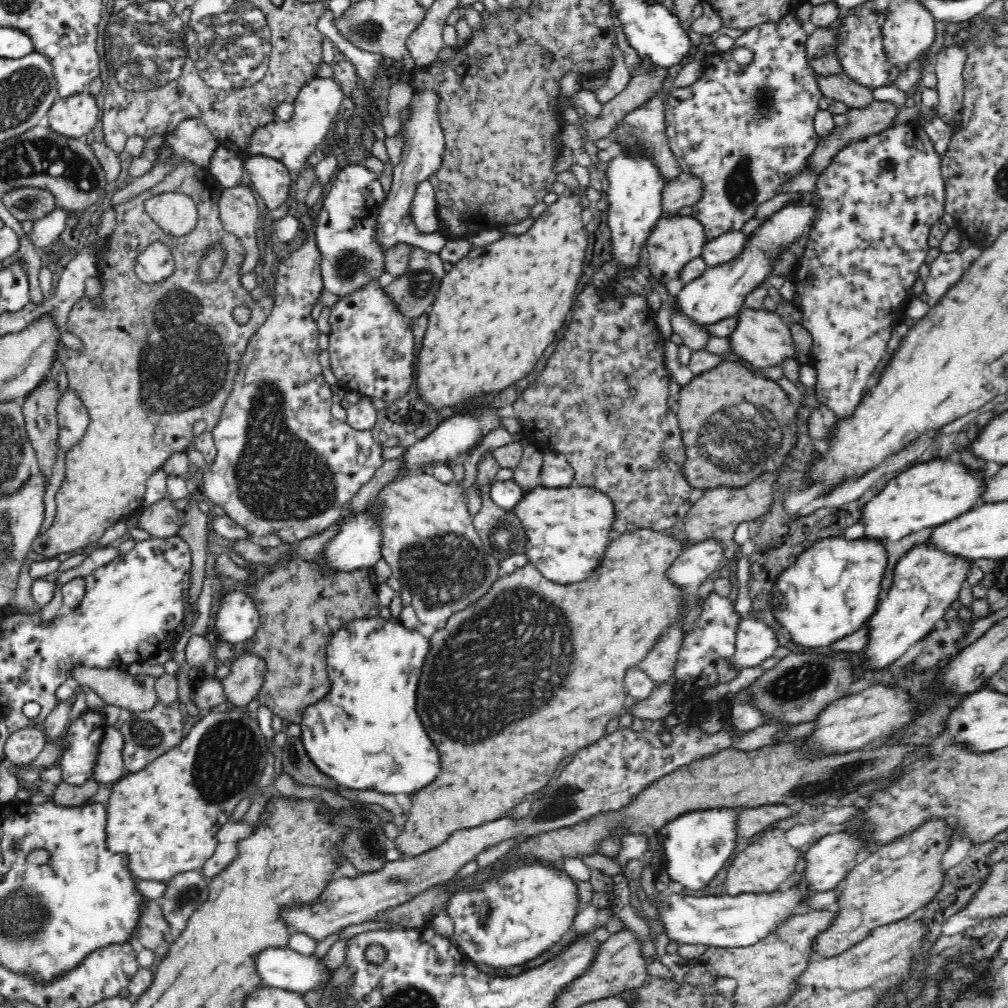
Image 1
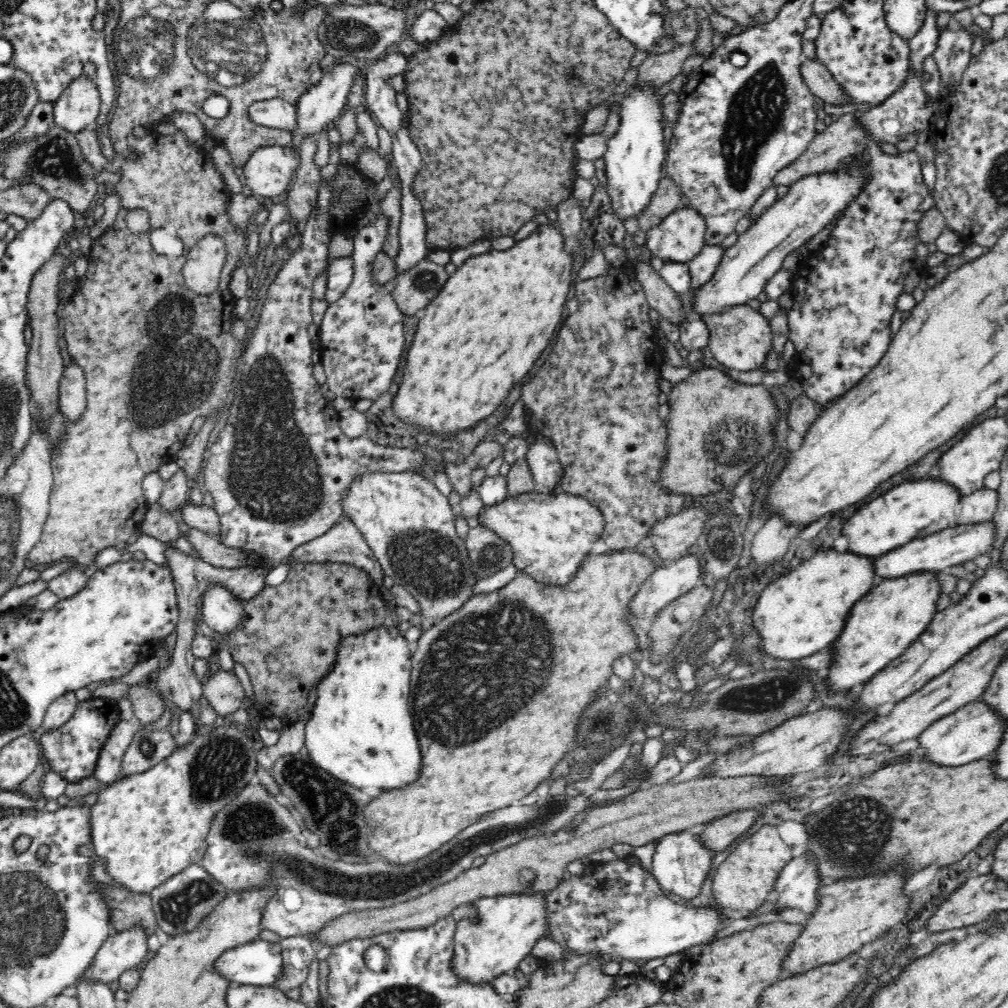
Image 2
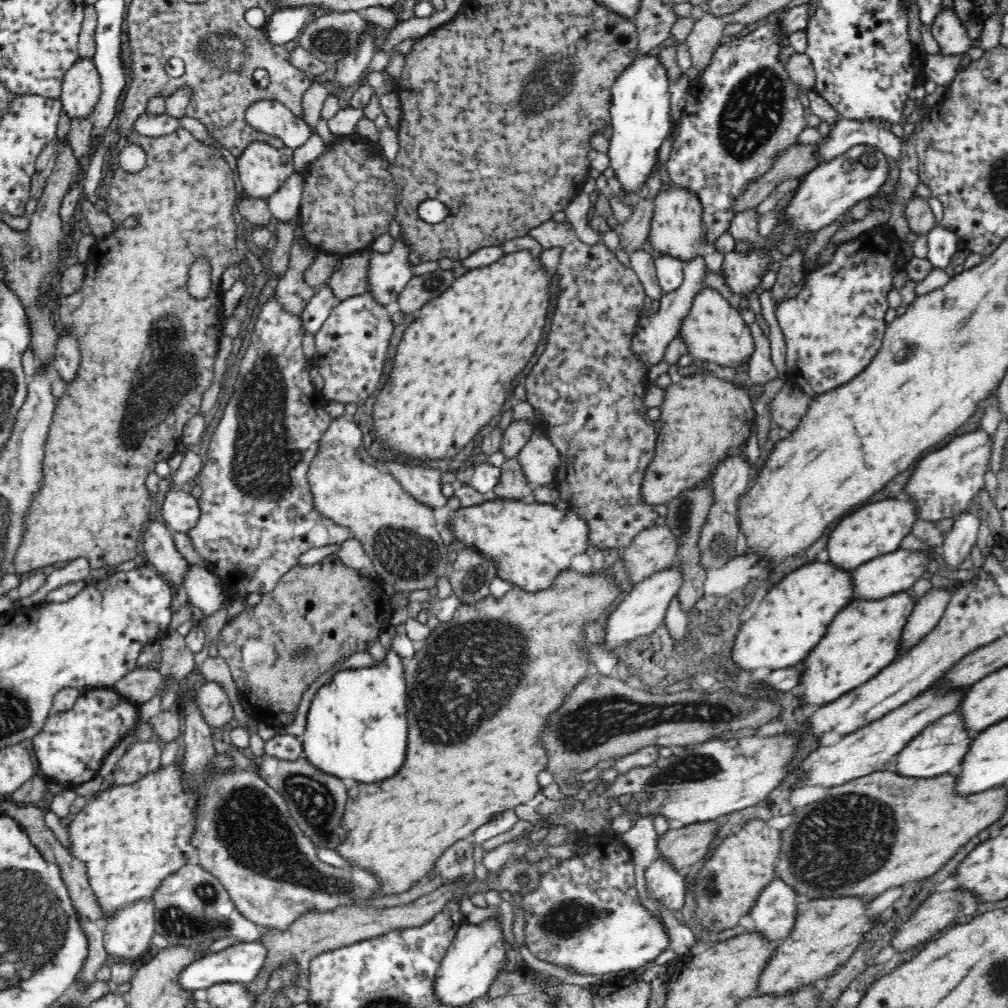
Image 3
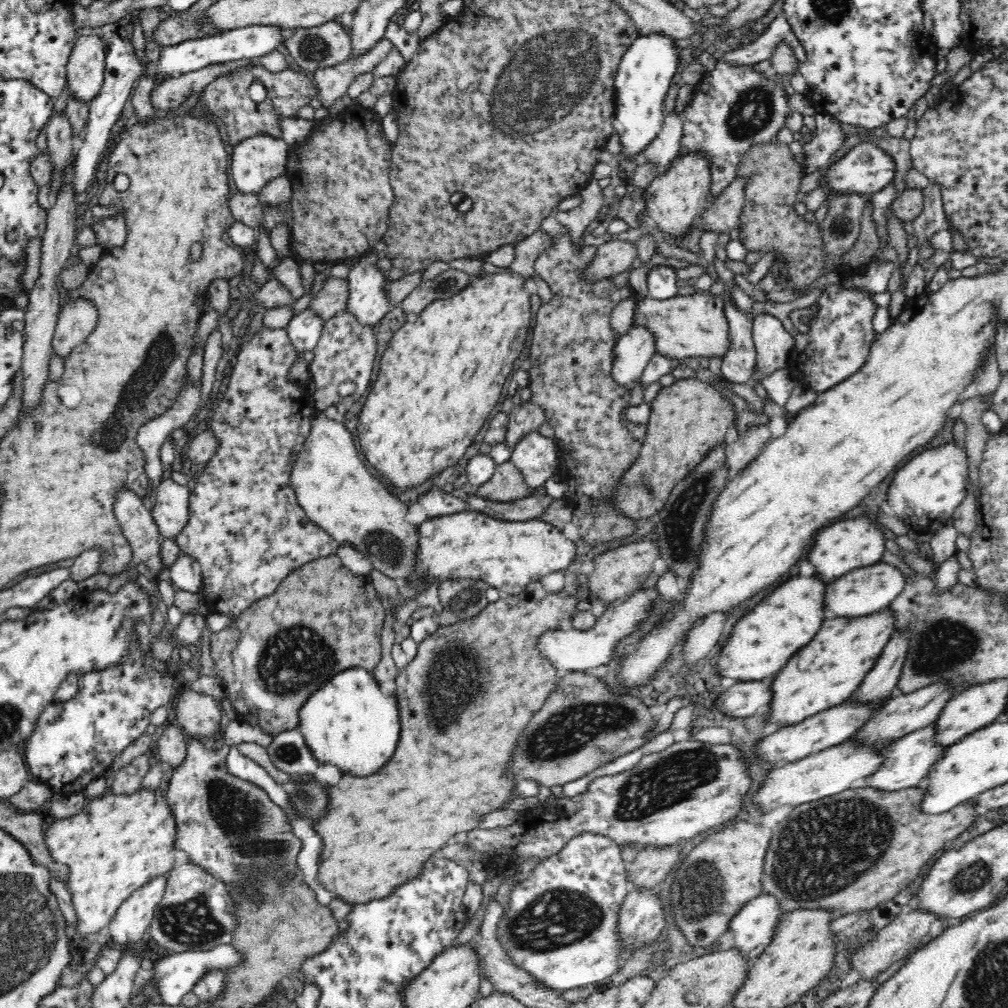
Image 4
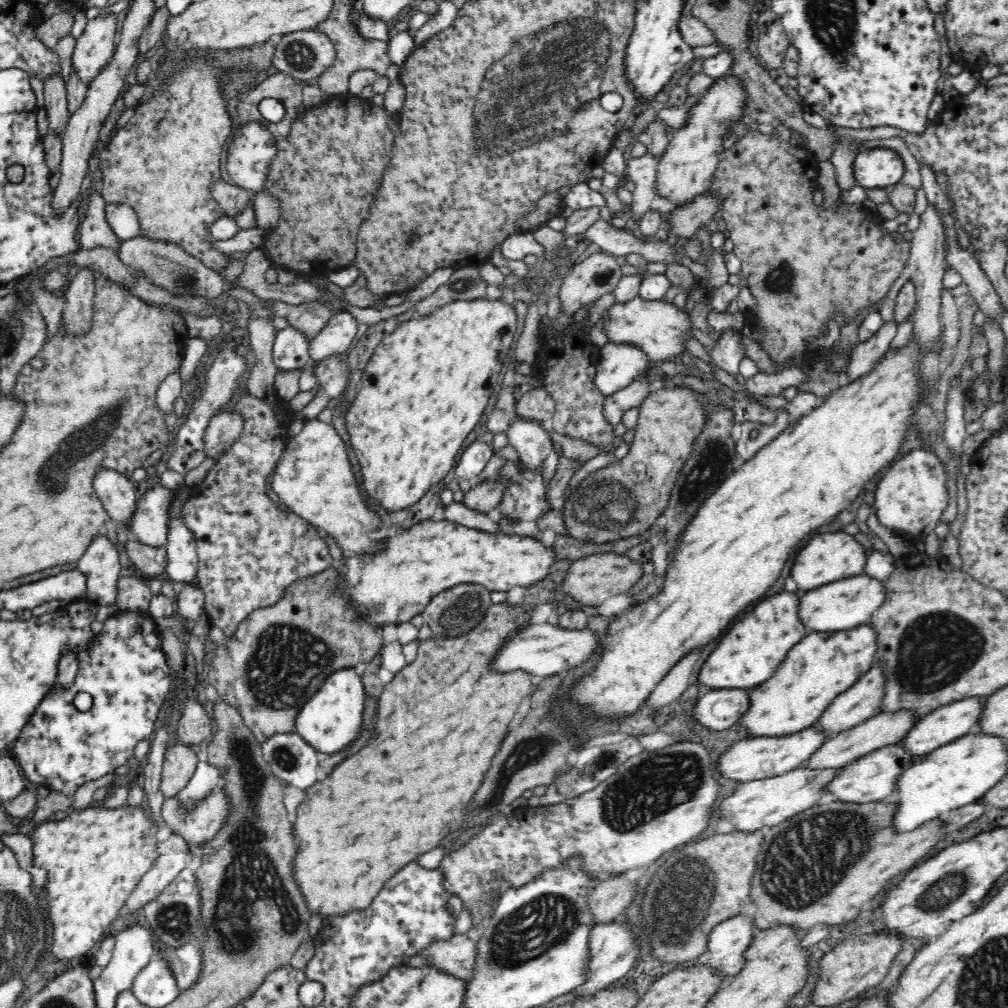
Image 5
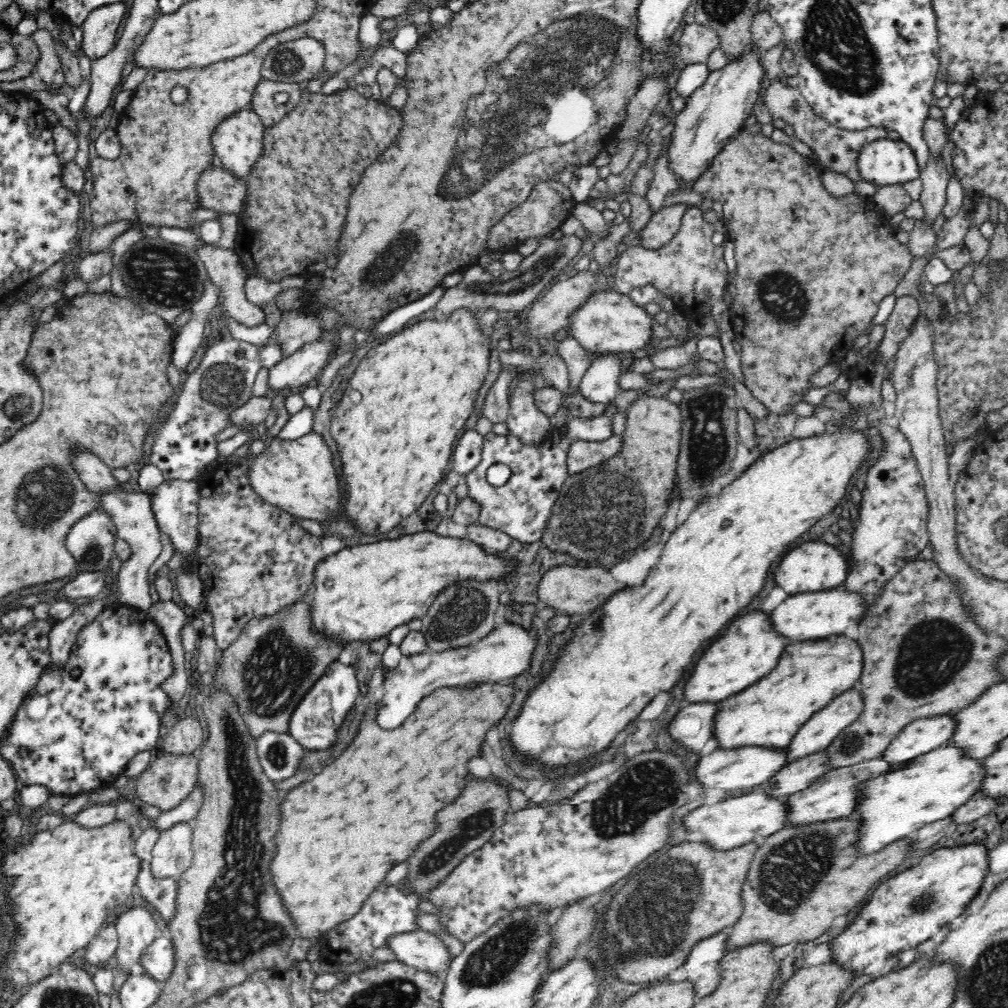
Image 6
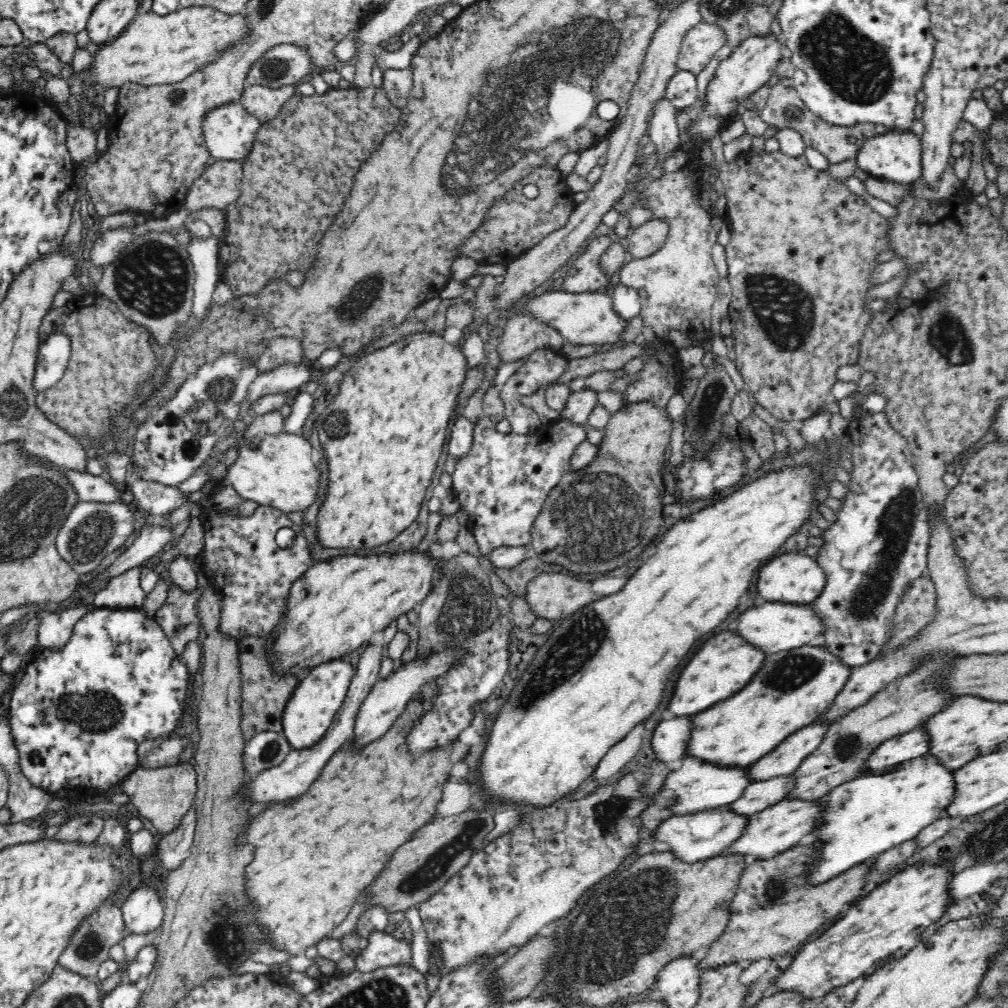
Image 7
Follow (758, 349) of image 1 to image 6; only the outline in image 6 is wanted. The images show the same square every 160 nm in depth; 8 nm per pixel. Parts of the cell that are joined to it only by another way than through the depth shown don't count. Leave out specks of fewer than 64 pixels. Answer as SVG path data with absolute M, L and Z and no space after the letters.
M615 289L611 291L594 292L587 300L574 312L570 312L568 316L568 326L566 326L567 335L575 338L576 341L586 351L599 353L616 353L616 352L630 352L634 354L640 348L646 348L651 342L652 332L652 317L648 317L644 308L635 306L633 301L627 295L617 293Z

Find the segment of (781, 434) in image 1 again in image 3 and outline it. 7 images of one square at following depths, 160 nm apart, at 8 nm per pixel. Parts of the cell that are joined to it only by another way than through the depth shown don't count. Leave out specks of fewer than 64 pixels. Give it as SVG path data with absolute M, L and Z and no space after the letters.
M705 371L668 385L659 409L659 432L654 456L642 478L640 501L644 499L644 503L662 509L682 490L694 488L710 474L713 476L720 460L744 454L742 448L750 434L750 421L757 411L746 389Z

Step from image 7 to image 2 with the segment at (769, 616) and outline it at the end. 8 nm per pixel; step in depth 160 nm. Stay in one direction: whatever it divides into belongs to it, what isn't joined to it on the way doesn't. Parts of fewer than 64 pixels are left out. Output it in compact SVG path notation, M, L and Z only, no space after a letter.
M992 520L977 525L951 525L946 530L924 538L916 538L880 557L872 559L875 582L897 579L906 575L923 572L936 573L939 570L949 571L951 566L972 560L977 554L986 554L992 548L994 540L994 523Z

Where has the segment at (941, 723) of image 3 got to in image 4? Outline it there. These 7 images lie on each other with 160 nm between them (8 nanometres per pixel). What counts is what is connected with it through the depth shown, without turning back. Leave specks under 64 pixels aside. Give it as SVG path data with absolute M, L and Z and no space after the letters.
M930 724L880 748L878 755L882 755L882 764L873 774L865 777L863 787L890 792L918 787L927 778L934 762L942 758L942 754L944 747L934 745L934 725Z

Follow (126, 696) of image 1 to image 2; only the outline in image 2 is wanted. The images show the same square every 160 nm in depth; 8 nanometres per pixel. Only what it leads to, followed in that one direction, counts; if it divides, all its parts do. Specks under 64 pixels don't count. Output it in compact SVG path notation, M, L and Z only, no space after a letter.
M146 681L132 686L127 697L134 707L134 719L143 726L162 719L166 714L168 704L158 693L147 688Z

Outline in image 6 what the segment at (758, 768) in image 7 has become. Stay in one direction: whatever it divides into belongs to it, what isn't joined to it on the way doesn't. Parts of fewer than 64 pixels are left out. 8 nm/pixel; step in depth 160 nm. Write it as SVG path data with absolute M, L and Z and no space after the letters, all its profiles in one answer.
M857 687L832 700L826 708L816 712L810 720L802 724L792 736L790 744L784 749L786 764L824 751L848 724L859 717L863 709L863 699Z

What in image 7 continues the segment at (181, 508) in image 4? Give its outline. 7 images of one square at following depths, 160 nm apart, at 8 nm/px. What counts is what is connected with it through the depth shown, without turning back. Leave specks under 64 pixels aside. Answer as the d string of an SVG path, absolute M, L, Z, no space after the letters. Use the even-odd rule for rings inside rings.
M58 468L58 471L70 481L78 500L82 502L118 502L120 488L112 485L108 478L102 475L92 475L88 472ZM134 567L117 577L112 577L106 586L94 595L88 595L88 599L96 608L137 608L140 609L146 593L140 587L140 567Z

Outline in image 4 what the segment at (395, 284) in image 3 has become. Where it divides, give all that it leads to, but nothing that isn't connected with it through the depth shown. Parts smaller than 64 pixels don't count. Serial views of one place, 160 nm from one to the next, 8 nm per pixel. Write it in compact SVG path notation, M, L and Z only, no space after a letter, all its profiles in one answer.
M371 254L364 257L357 265L348 271L349 298L343 312L354 315L360 325L370 327L384 318L390 310L385 290L388 279L384 271L374 268L374 262L382 254Z

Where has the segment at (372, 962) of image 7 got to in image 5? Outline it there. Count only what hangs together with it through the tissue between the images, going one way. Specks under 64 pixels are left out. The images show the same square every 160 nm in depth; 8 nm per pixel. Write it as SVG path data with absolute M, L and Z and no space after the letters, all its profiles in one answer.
M452 935L448 940L434 940L418 952L428 967L434 967L458 979L472 978L476 943L466 935Z

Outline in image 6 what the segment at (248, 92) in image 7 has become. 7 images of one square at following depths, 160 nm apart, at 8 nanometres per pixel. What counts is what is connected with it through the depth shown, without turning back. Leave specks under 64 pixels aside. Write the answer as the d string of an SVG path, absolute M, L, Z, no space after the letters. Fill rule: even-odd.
M261 79L254 88L249 109L260 117L260 121L265 127L274 126L298 106L302 87L299 83L283 83ZM278 92L286 92L289 96L288 102L282 105L276 104L274 94L278 94Z

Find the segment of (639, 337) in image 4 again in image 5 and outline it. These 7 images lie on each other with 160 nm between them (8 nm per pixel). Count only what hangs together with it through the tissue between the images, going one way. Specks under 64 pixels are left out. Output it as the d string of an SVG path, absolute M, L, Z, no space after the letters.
M607 342L593 353L597 360L594 385L605 397L626 388L651 364L644 351L628 344Z

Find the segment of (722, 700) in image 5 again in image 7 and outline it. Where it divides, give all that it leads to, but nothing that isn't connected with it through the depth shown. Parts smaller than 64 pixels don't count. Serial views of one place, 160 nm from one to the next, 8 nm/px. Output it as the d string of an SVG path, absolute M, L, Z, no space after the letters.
M684 716L660 722L650 740L656 759L670 762L670 760L685 758L686 742L690 738L690 732L692 732L692 724Z

